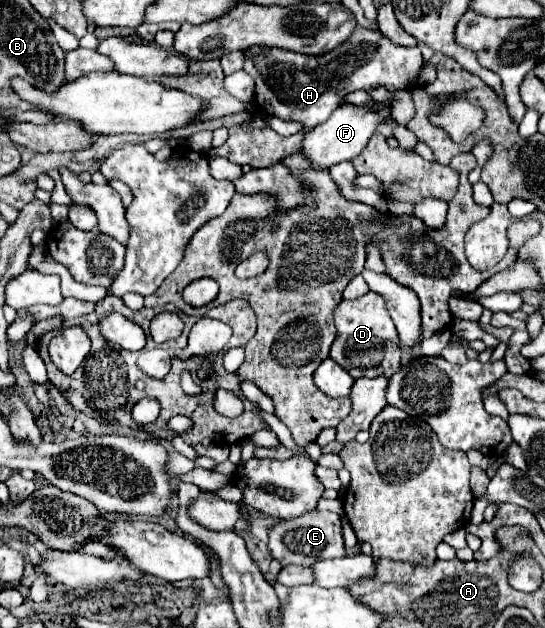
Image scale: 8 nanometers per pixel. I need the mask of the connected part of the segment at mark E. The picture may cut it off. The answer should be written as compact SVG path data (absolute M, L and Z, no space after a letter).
M311 510L297 518L281 520L273 528L269 528L269 550L271 550L273 558L277 558L283 566L287 566L287 564L311 566L315 560L345 556L341 518L335 512Z

